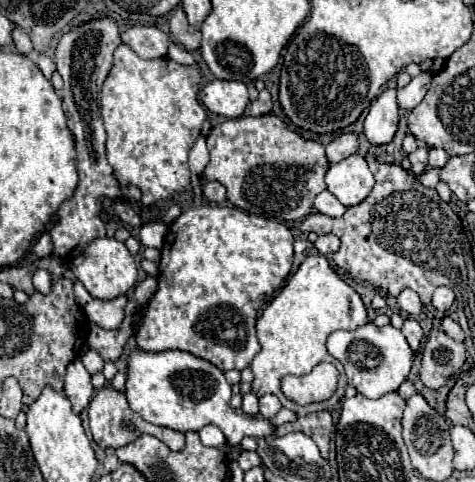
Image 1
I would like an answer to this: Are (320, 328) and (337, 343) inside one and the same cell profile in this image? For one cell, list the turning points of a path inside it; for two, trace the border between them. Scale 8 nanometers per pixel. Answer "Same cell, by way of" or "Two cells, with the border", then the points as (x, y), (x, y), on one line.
Two cells, with the border (349, 384), (344, 366), (333, 355), (330, 355), (327, 348), (327, 340), (334, 331), (355, 331), (369, 322)

